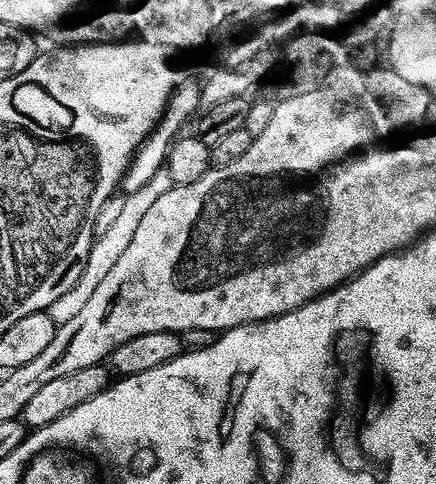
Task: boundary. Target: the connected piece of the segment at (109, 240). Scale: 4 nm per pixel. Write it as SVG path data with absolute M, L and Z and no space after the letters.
M167 170L158 171L150 182L146 182L140 190L127 194L123 197L124 205L116 212L116 217L109 222L106 230L104 229L93 240L90 254L87 256L86 266L83 268L82 276L78 282L66 294L62 294L58 301L51 304L48 311L51 317L54 318L56 324L62 325L70 322L86 306L87 299L91 294L94 294L95 287L99 285L106 278L110 267L117 262L122 251L126 250L130 241L134 238L134 233L138 230L138 222L142 222L142 218L146 215L146 210L150 210L150 205L155 202L157 198L162 198L162 194L166 194L166 190L172 188L172 178Z

